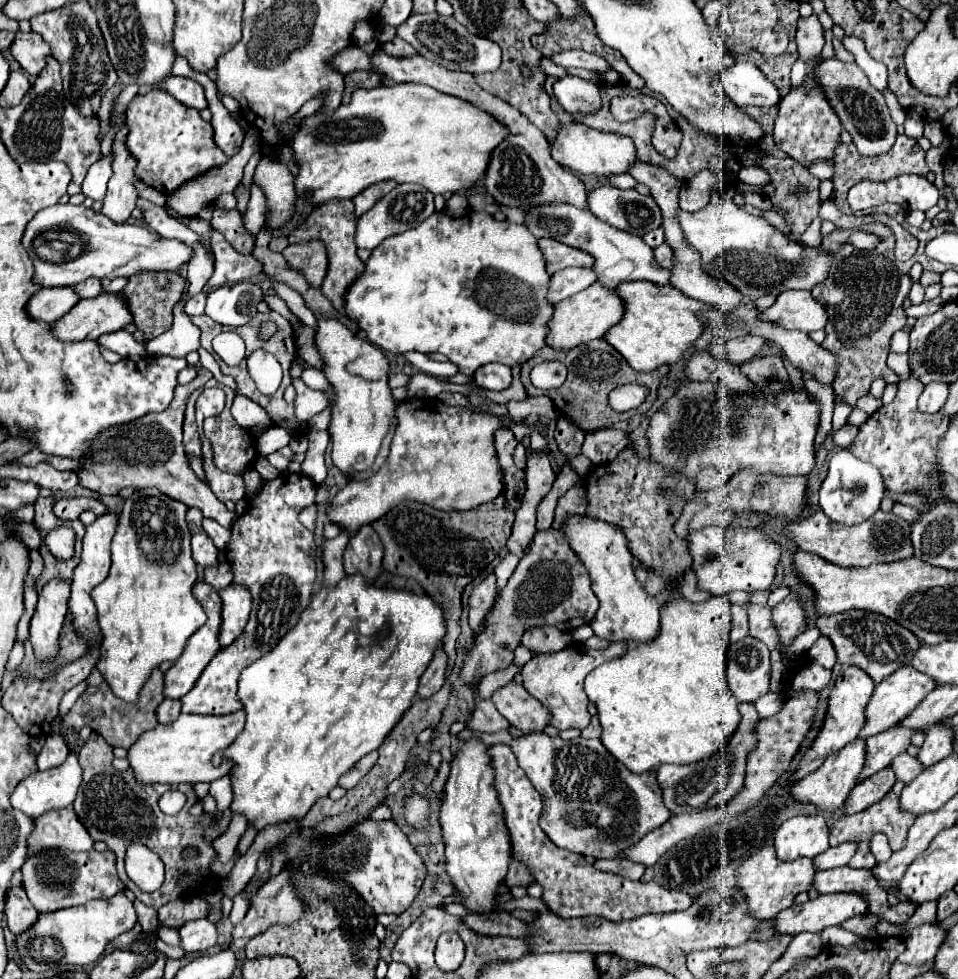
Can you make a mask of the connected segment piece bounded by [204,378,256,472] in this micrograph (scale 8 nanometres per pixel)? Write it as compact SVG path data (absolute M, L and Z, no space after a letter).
M214 378L207 382L206 387L219 387L226 393L226 403L222 414L214 418L206 418L206 438L212 444L214 464L222 470L244 472L256 456L256 444L248 430L238 426L230 412L235 392L219 383Z

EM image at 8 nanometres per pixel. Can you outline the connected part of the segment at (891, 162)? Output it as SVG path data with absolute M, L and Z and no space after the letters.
M904 134L898 136L898 140L896 140L896 144L892 146L890 152L886 152L882 156L876 156L876 158L864 158L864 156L860 156L854 144L840 144L836 150L838 152L836 152L836 158L834 158L836 162L834 162L834 178L832 178L832 182L834 182L832 202L842 212L850 212L850 214L852 214L852 210L850 210L850 206L846 202L846 192L854 184L858 184L862 180L890 180L890 178L894 178L894 176L898 176L902 172L922 172L922 176L926 176L930 172L928 166L926 166L926 160L924 160L926 152L918 146L918 142L914 138L908 138Z

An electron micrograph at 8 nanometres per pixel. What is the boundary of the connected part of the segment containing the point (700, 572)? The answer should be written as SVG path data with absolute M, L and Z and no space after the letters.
M748 516L740 518L734 528L728 530L708 526L700 532L688 534L688 548L692 554L692 568L698 576L698 586L712 596L722 596L732 590L768 590L774 582L780 558L780 546L766 538L758 522L748 522Z

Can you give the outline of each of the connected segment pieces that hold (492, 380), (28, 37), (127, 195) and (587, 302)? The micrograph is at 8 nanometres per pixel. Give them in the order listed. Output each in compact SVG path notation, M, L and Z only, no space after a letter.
M484 364L474 372L474 382L486 390L504 390L512 382L510 366L506 364Z
M28 32L16 34L16 40L10 48L12 56L20 62L20 66L28 72L28 74L38 74L44 66L46 66L46 58L50 56L50 48L44 42L44 38L36 32Z
M126 126L116 132L112 142L114 152L114 164L112 164L112 178L108 182L108 192L102 202L102 210L98 210L104 216L110 216L110 220L116 220L116 224L124 224L130 218L130 212L134 210L134 202L138 198L138 192L134 188L134 182L138 180L134 174L136 160L130 156L124 140L126 140Z
M596 282L596 284L588 286L584 292L578 292L576 296L554 304L554 316L548 322L546 344L554 350L568 350L568 348L586 344L588 340L602 338L608 328L618 324L622 314L624 314L622 300L612 290L608 290L606 286Z

